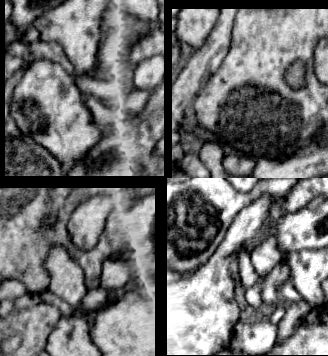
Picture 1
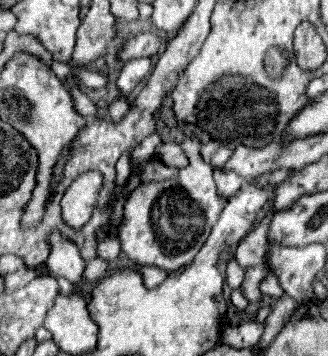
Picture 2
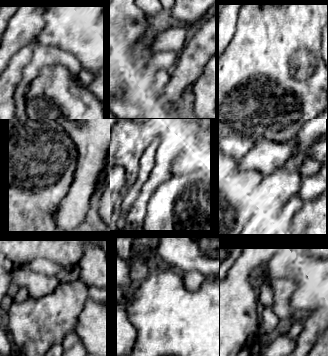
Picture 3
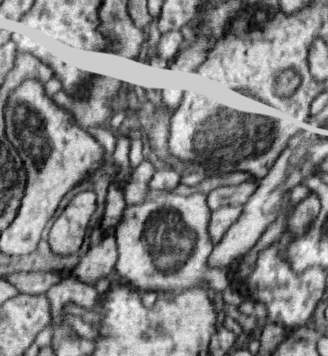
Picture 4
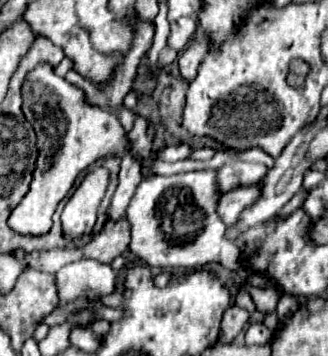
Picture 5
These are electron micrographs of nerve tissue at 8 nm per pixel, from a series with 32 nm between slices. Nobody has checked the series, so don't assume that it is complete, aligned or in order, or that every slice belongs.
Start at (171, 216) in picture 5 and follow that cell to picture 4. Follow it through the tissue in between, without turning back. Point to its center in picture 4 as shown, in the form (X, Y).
(164, 245)

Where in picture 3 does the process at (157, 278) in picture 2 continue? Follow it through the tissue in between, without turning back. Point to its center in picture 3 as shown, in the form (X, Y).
(192, 280)

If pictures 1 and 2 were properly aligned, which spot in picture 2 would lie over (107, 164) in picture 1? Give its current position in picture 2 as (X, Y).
(86, 151)

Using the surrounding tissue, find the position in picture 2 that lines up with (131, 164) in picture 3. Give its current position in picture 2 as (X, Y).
(107, 170)

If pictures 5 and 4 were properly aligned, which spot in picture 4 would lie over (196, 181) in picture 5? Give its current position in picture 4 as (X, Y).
(181, 205)

